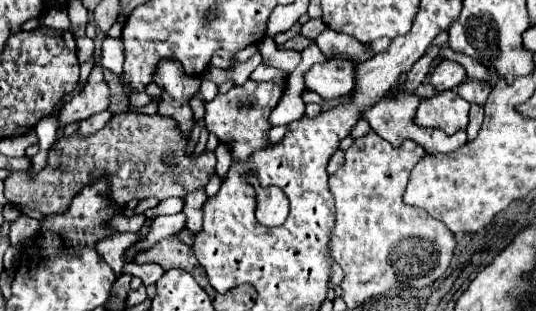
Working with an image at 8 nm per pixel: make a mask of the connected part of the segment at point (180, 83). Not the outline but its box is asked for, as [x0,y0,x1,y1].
[152,61,200,133]

